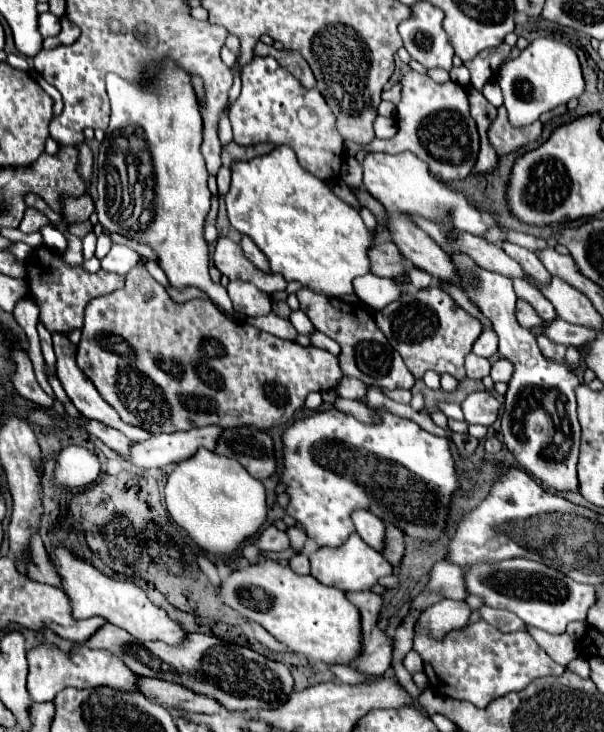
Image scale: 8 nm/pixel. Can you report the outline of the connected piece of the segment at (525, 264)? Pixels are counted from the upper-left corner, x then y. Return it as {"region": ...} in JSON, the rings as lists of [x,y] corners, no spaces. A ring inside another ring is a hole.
{"region":[[[505,242],[501,248],[503,248],[511,258],[515,258],[515,260],[521,264],[521,268],[525,270],[525,274],[527,274],[531,280],[535,280],[537,284],[543,284],[543,286],[545,286],[545,282],[549,282],[551,274],[545,270],[545,266],[543,266],[541,260],[537,258],[537,254],[529,252],[527,248],[521,248],[521,246],[517,246],[517,244],[511,244],[511,242]]]}

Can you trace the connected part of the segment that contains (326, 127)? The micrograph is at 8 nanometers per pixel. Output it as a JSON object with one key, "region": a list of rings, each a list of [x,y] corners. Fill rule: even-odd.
{"region":[[[255,56],[241,72],[243,88],[239,98],[229,110],[229,120],[233,126],[233,140],[239,146],[271,142],[275,146],[289,146],[295,150],[299,164],[321,180],[337,180],[341,176],[341,164],[345,160],[345,142],[337,132],[335,114],[329,110],[329,104],[317,88],[305,90],[285,70],[275,62],[275,58]],[[303,116],[309,116],[305,122]]]}

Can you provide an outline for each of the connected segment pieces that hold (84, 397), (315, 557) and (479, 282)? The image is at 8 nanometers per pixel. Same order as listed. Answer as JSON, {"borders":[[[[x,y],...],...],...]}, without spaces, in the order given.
{"borders":[[[[53,334],[53,348],[55,348],[55,356],[57,356],[57,376],[59,376],[59,380],[61,380],[63,388],[65,388],[65,392],[67,392],[67,396],[71,398],[71,402],[77,406],[77,410],[79,410],[85,418],[89,418],[89,420],[99,420],[99,422],[103,422],[103,424],[107,424],[107,426],[111,426],[111,428],[117,428],[117,430],[121,430],[121,432],[123,432],[129,440],[133,440],[133,442],[141,442],[141,440],[147,440],[147,438],[151,436],[149,432],[145,432],[145,430],[141,430],[141,428],[137,428],[137,426],[125,424],[125,422],[119,418],[119,414],[97,394],[93,382],[89,382],[89,378],[85,378],[85,374],[79,370],[79,366],[77,366],[77,362],[75,362],[75,350],[77,350],[77,348],[69,342],[67,336]]],[[[353,532],[347,538],[347,542],[339,548],[319,548],[309,556],[309,562],[311,562],[311,576],[315,576],[321,584],[337,586],[345,592],[369,590],[379,582],[379,578],[393,574],[393,566],[377,550],[367,546],[357,532]]],[[[453,254],[451,256],[457,270],[459,270],[459,282],[465,290],[465,294],[475,302],[481,312],[493,322],[493,330],[499,336],[499,354],[507,358],[513,364],[513,376],[509,380],[509,390],[505,394],[505,412],[501,418],[501,432],[507,450],[515,456],[519,466],[535,476],[541,484],[555,492],[577,492],[579,482],[577,482],[577,458],[579,458],[579,436],[581,428],[577,422],[577,412],[575,412],[575,388],[581,384],[577,374],[563,362],[549,362],[537,346],[535,334],[531,330],[525,330],[519,326],[517,316],[515,316],[515,292],[511,284],[503,284],[503,276],[487,276],[487,272],[477,272],[477,264],[467,258],[465,254]]]]}

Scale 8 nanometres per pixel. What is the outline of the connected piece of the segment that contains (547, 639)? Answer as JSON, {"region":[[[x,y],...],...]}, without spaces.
{"region":[[[527,626],[527,632],[537,640],[537,644],[559,664],[569,664],[579,656],[579,644],[569,634],[549,634],[535,626]]]}

